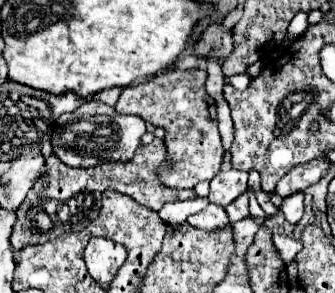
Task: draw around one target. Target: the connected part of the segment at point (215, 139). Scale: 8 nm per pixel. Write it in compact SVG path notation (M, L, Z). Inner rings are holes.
M199 68L167 70L149 82L127 86L115 106L119 114L135 114L167 130L165 146L169 164L165 164L167 176L159 176L159 180L169 188L193 188L201 180L209 182L221 168L223 148L217 130L215 102L205 92L205 78L205 70Z

